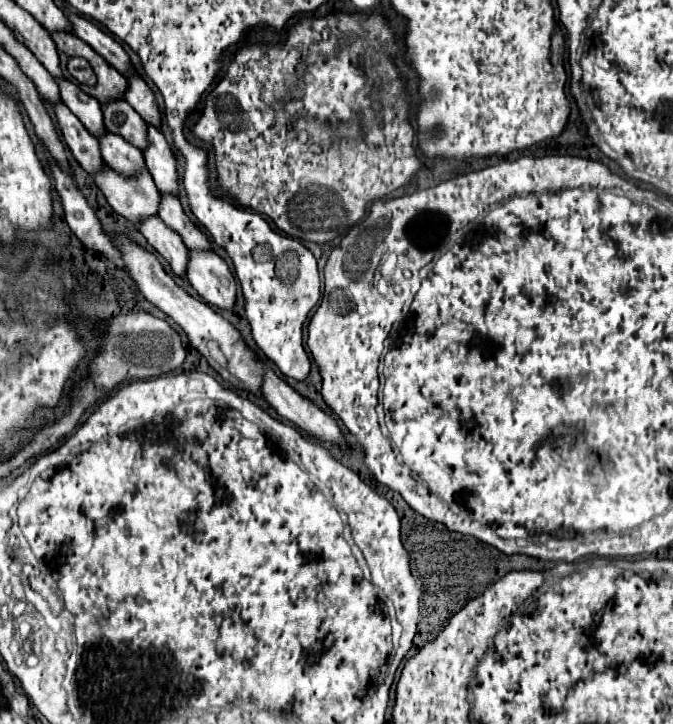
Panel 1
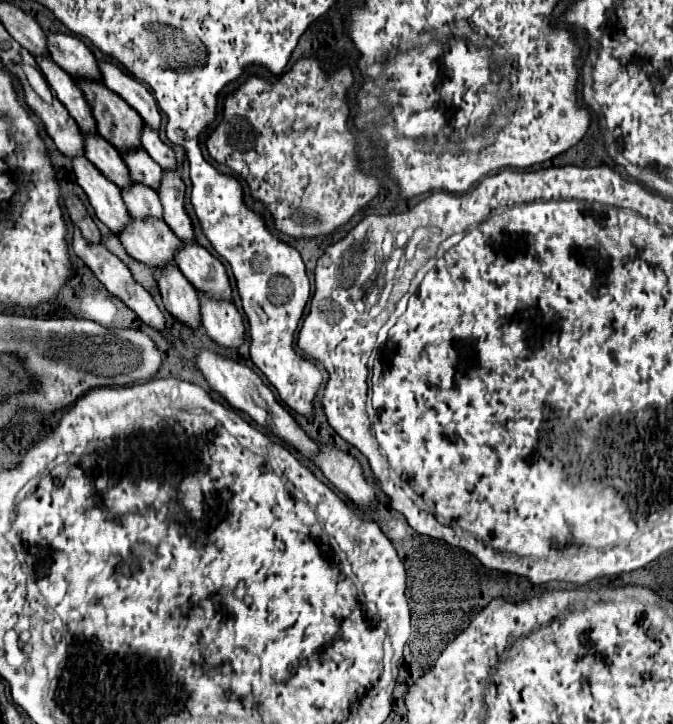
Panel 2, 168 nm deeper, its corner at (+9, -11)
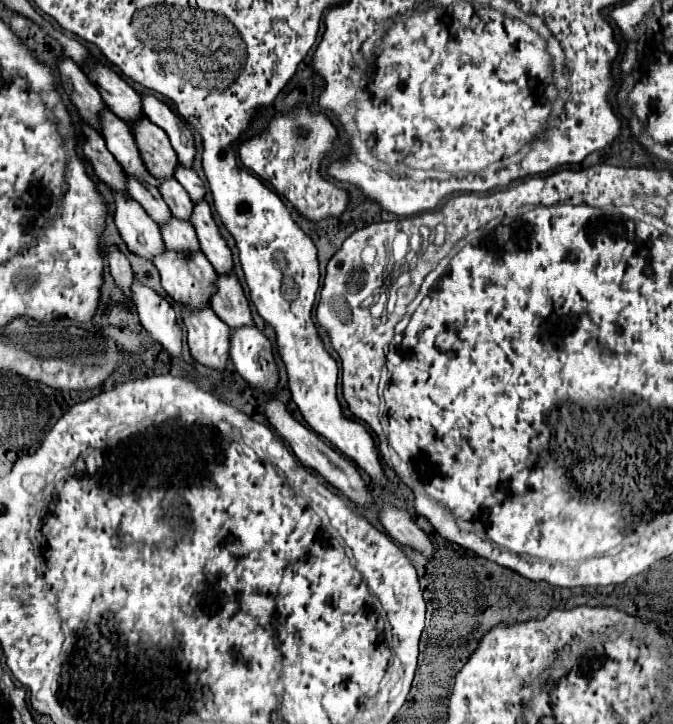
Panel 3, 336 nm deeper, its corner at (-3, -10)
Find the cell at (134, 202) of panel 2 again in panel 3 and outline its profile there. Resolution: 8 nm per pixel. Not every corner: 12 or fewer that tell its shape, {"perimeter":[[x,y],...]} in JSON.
{"perimeter":[[184,219],[160,225],[166,247],[196,251],[196,233]]}

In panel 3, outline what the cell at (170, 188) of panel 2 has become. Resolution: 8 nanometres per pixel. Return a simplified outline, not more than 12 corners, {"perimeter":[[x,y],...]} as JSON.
{"perimeter":[[194,203],[190,223],[216,271],[232,271],[232,253],[210,205]]}

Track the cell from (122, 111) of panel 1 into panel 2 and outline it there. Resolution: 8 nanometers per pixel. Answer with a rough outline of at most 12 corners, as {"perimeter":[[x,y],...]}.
{"perimeter":[[144,148],[122,154],[132,180],[156,190],[162,168]]}

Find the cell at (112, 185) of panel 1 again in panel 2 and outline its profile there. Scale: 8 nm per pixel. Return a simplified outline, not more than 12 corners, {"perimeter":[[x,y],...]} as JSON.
{"perimeter":[[132,218],[120,242],[152,270],[176,264],[180,238],[156,218]]}

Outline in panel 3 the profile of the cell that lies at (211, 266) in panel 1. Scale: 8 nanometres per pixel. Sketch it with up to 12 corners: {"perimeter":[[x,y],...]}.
{"perimeter":[[256,325],[234,329],[230,359],[256,389],[274,393],[278,369]]}

